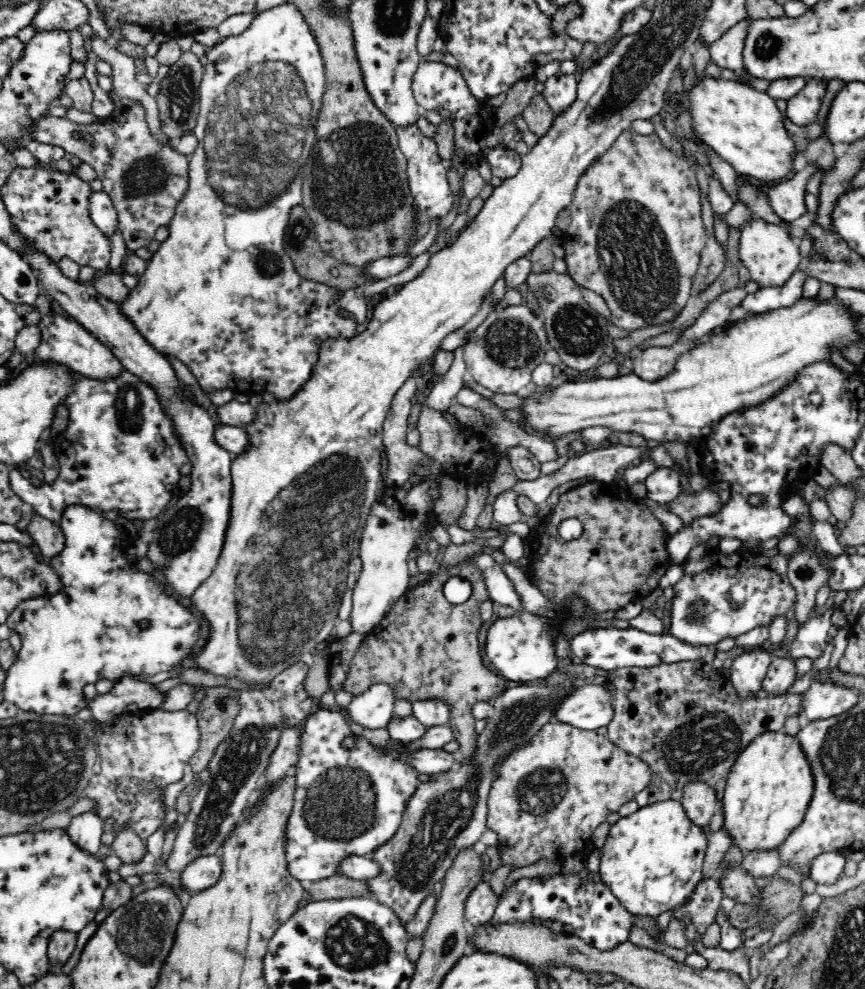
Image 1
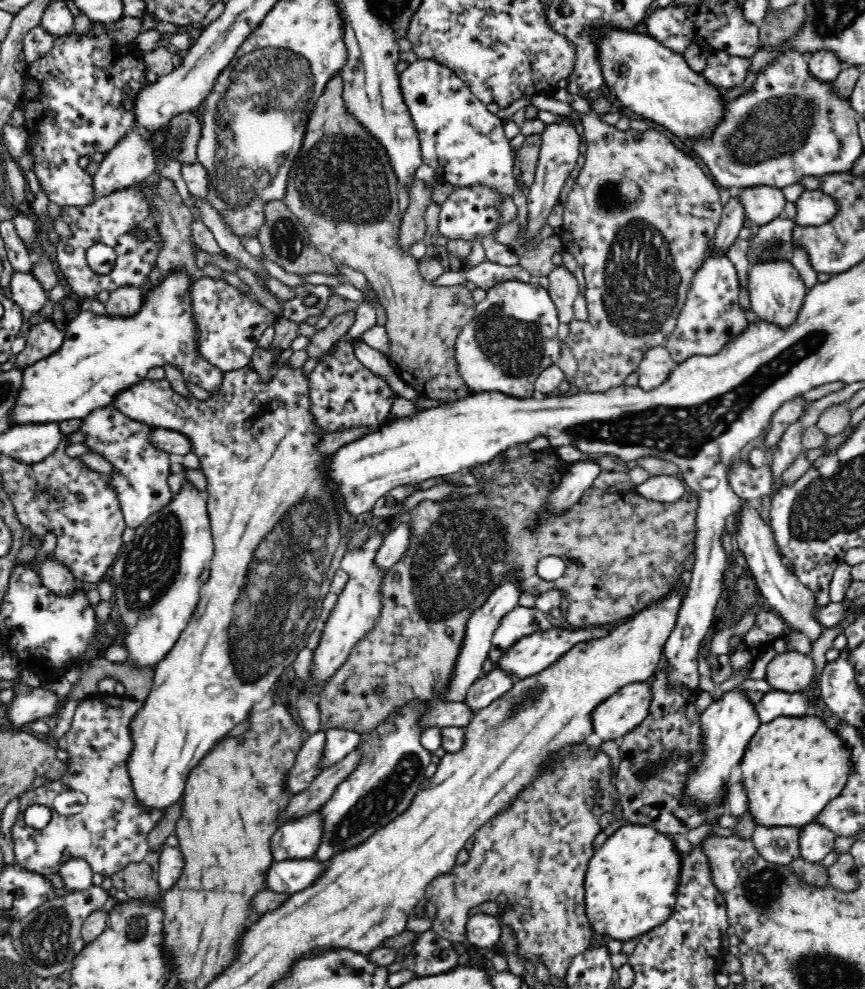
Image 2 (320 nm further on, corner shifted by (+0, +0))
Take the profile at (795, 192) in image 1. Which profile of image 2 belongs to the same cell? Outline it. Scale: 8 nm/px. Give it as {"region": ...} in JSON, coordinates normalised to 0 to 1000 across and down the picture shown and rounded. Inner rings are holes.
{"region":[[[865,188],[846,193],[845,197],[858,205],[861,220],[874,226],[886,226],[902,219],[909,206],[903,191],[894,188]]]}

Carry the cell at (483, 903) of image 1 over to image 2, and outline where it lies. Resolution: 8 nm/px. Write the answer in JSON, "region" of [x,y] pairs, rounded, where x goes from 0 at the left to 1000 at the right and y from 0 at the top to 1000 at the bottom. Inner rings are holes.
{"region":[[[550,923],[540,929],[539,944],[543,954],[553,959],[575,959],[579,944],[578,928],[562,923]]]}

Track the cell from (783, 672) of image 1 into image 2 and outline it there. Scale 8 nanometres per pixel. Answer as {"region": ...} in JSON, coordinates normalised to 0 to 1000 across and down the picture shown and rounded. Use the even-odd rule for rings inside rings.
{"region":[[[913,658],[895,664],[887,673],[884,688],[892,698],[928,700],[941,686],[939,664],[921,658]]]}

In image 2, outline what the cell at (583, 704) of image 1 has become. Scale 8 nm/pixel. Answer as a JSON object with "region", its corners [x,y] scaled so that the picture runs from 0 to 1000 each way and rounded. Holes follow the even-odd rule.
{"region":[[[754,688],[724,692],[686,718],[686,740],[697,749],[728,741],[748,725],[754,710]]]}

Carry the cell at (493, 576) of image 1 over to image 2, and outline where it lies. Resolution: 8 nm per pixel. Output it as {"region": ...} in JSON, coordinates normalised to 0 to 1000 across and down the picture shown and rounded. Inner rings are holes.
{"region":[[[600,612],[585,619],[578,626],[568,648],[568,657],[563,665],[569,675],[577,673],[577,667],[585,663],[585,659],[588,659],[599,647],[636,635],[638,630],[632,622],[617,614],[607,615]]]}

